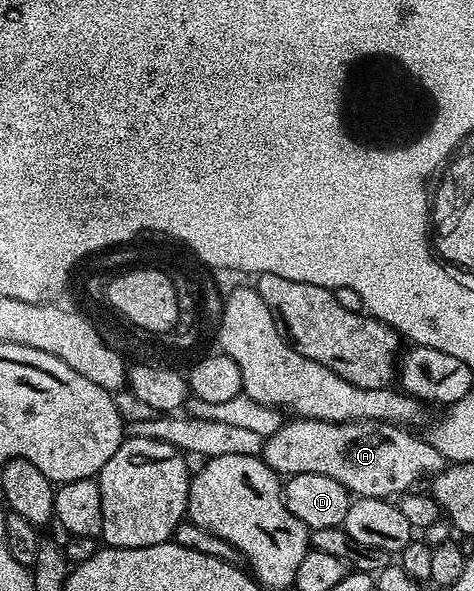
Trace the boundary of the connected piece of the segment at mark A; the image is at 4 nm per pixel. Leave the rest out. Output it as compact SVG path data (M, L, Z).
M290 418L278 431L265 437L260 455L262 461L278 473L279 477L324 474L328 478L336 478L336 482L343 484L355 497L389 500L411 491L417 485L414 484L417 480L425 481L437 476L448 463L440 454L440 450L436 450L436 446L429 444L421 435L413 436L406 431L410 430L385 420L345 420L342 424L333 424L327 420Z

